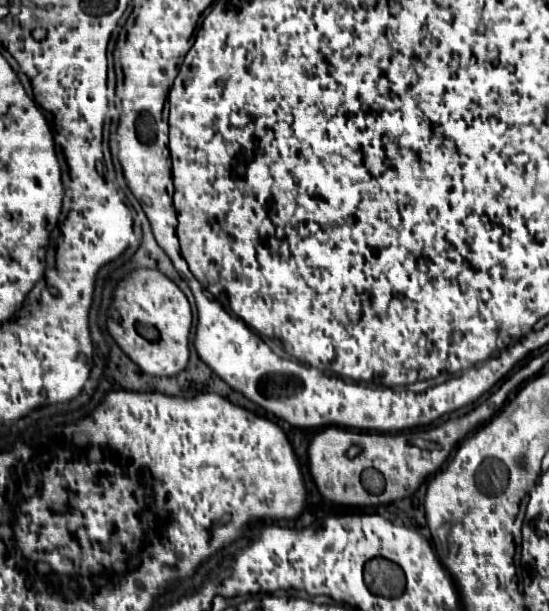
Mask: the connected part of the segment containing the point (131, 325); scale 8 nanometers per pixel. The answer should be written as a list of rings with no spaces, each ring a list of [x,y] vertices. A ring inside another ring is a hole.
[[[136,269],[126,275],[114,291],[112,313],[108,319],[108,331],[122,351],[152,377],[176,377],[190,361],[190,327],[192,309],[186,295],[174,281],[156,269]],[[148,323],[160,331],[160,341],[146,341],[138,333],[138,325]]]

